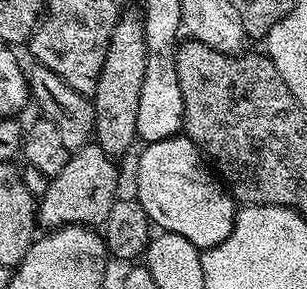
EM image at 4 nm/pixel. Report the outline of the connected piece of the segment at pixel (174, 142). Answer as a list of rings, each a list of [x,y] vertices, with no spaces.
[[[179,133],[164,141],[145,144],[141,149],[136,198],[151,224],[188,237],[200,249],[220,245],[234,228],[236,200],[216,178],[198,146]]]

